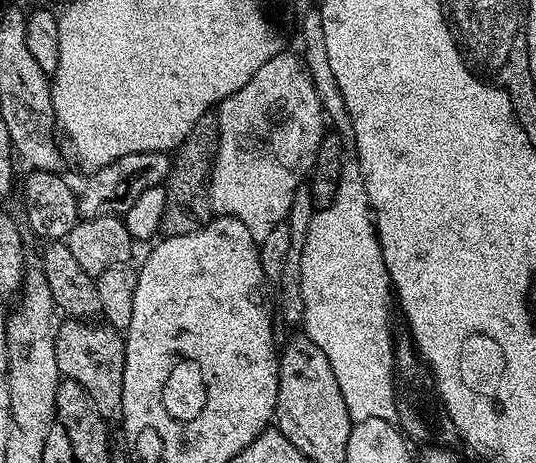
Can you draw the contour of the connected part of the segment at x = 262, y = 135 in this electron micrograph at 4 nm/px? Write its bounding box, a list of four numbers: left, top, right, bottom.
[209,51,325,243]

